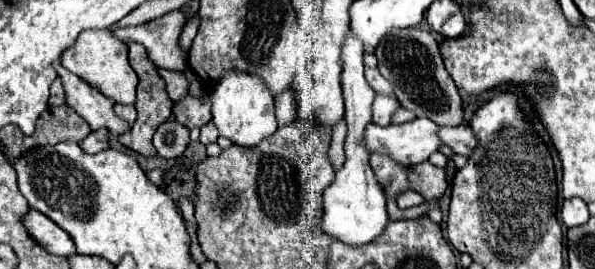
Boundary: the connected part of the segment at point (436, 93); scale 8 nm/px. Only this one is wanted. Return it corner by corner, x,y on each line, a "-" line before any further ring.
419,28
391,30
375,48
377,68
391,82
399,104
413,110
417,118
429,118
439,126
459,126
463,122
463,106
453,78
443,66
439,42
431,32

